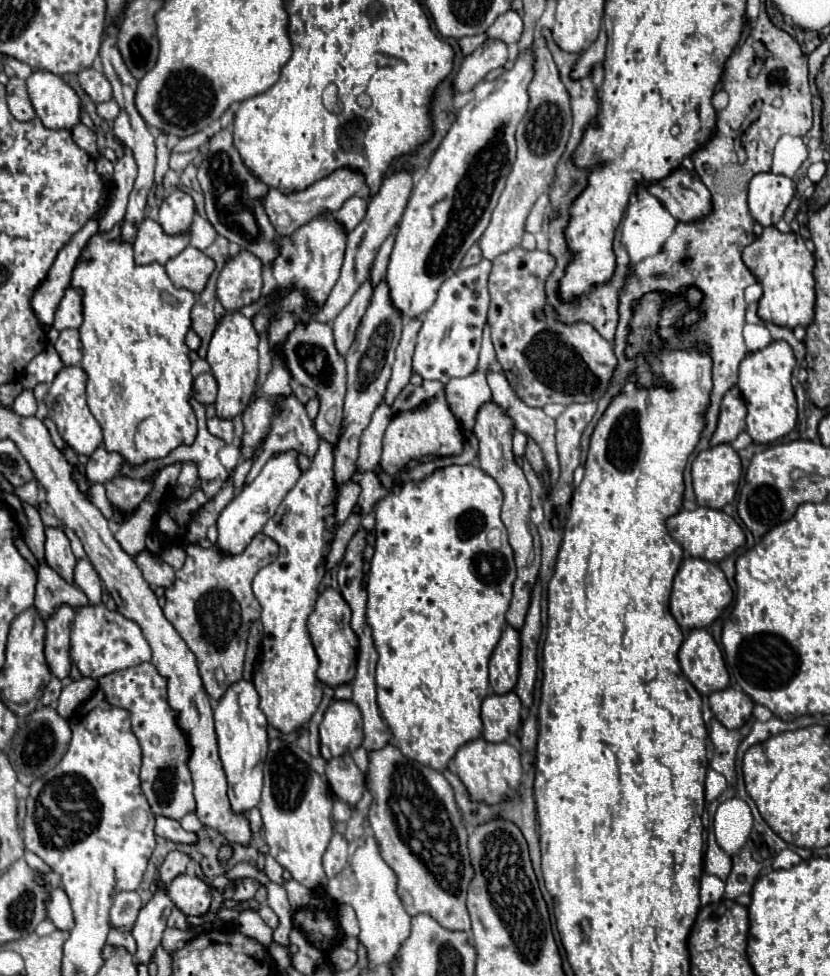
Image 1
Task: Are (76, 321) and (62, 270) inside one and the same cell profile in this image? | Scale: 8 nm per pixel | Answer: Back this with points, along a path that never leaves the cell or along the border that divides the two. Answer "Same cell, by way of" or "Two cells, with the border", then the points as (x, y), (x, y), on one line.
Two cells, with the border (53, 327), (53, 316), (56, 312), (58, 303), (60, 303), (62, 297), (64, 296), (64, 293), (66, 292), (66, 289), (71, 284)

